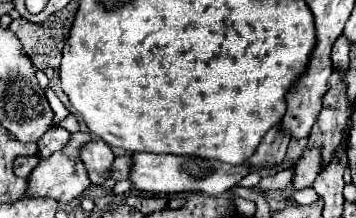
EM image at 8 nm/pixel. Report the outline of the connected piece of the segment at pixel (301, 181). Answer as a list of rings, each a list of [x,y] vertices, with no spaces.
[[[307,150],[297,162],[293,188],[295,190],[311,188],[315,178],[317,178],[317,174],[319,174],[319,154],[315,154],[315,150]]]

